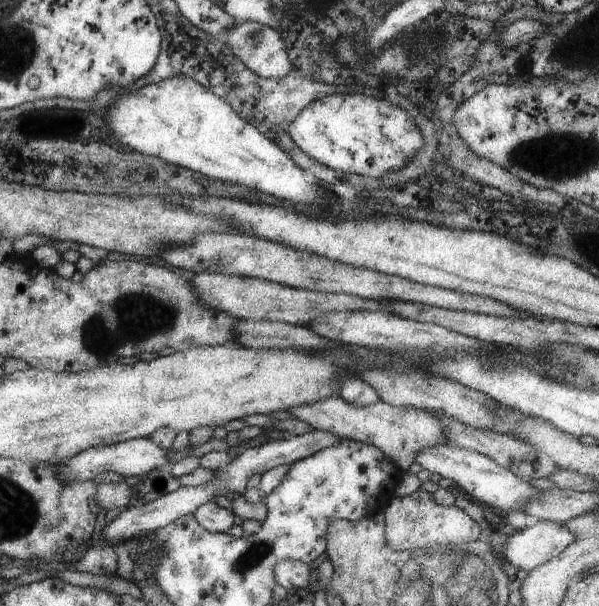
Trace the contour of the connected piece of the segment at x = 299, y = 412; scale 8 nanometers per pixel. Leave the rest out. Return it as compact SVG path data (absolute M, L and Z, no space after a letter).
M336 393L314 403L292 407L288 411L295 418L307 422L311 428L327 431L337 439L359 441L376 446L396 464L401 472L407 471L407 467L414 461L417 453L429 447L445 446L447 442L439 419L423 409L413 407L394 407L381 401L356 407L347 404Z

